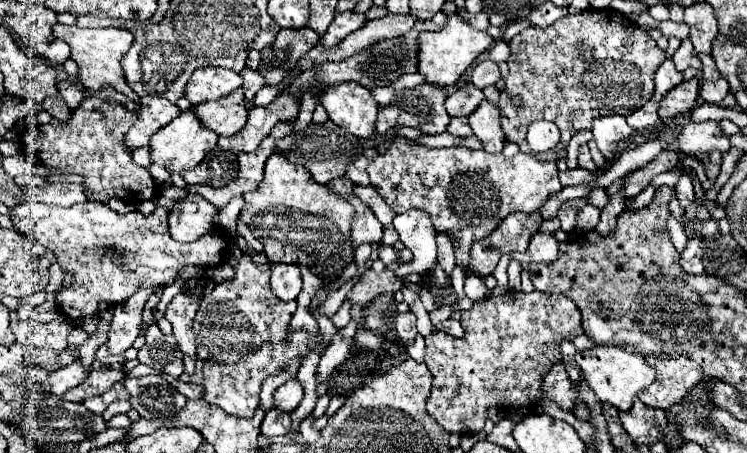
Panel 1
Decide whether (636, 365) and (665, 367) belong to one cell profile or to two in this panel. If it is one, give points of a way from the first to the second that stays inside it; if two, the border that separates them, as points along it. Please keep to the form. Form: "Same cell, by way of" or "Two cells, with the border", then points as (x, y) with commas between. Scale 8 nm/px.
Two cells, with the border (637, 398), (638, 393), (640, 391), (643, 391), (646, 387), (649, 387), (655, 381), (655, 369), (649, 364), (648, 358)

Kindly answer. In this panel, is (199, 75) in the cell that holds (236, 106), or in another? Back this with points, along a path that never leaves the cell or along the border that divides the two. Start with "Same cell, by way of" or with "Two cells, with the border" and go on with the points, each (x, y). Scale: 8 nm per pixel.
Two cells, with the border (193, 106), (199, 105), (200, 103), (205, 103), (206, 101), (210, 102), (221, 99), (222, 97), (229, 95), (232, 91), (238, 90), (242, 86)

